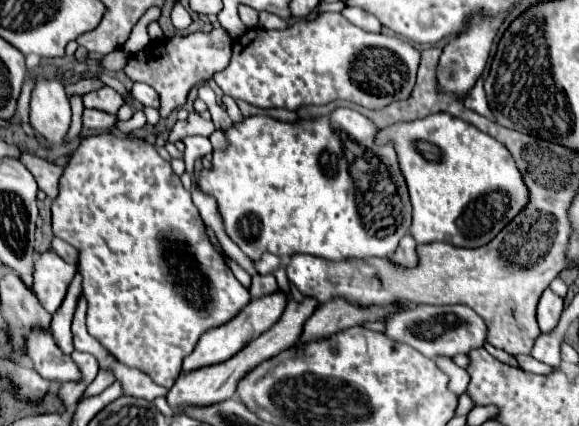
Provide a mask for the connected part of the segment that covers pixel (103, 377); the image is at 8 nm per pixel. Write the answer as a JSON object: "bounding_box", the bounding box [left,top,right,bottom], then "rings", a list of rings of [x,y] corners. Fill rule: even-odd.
{"bounding_box":[82,369,114,399],"rings":[[[100,369],[95,380],[82,393],[82,397],[86,399],[87,397],[98,395],[113,384],[114,381],[114,376],[110,372]]]}

